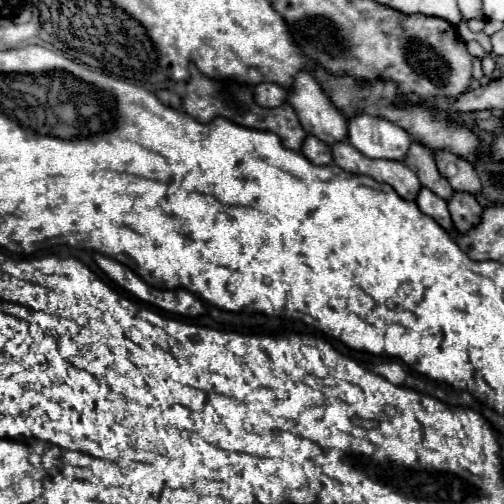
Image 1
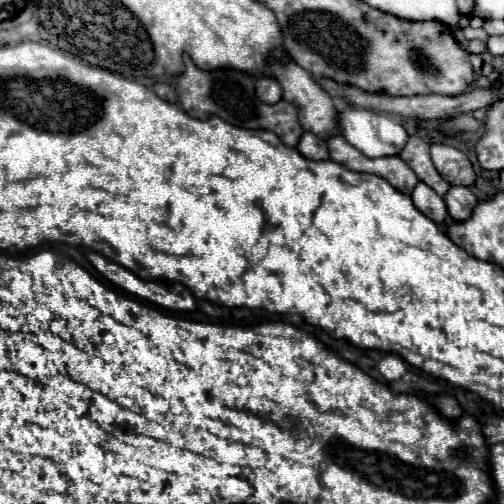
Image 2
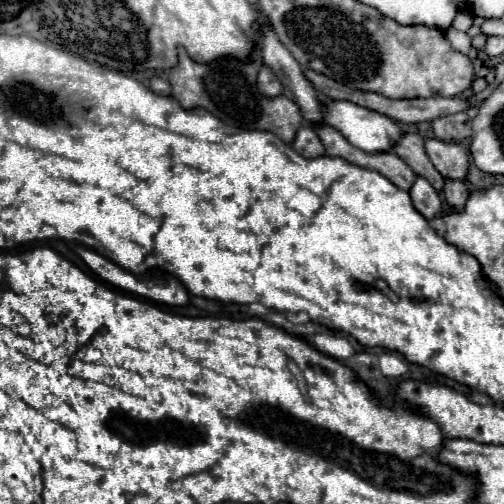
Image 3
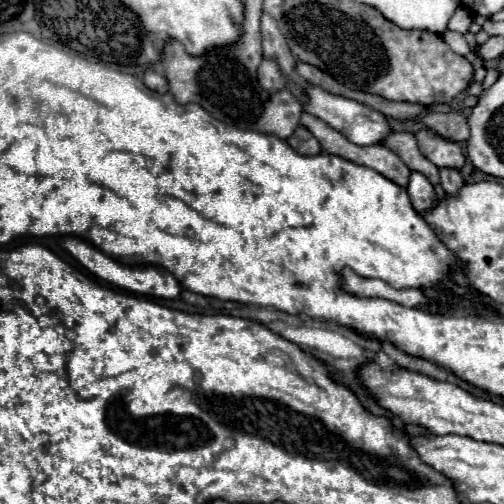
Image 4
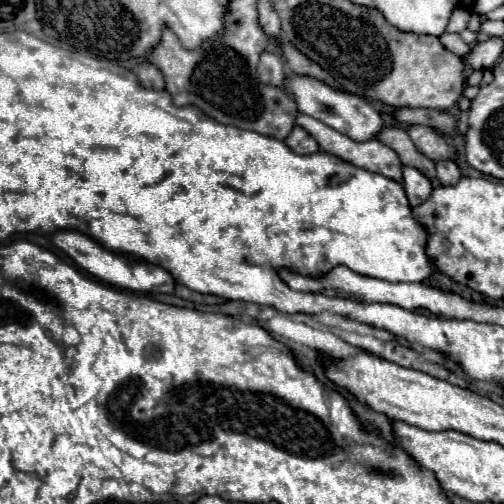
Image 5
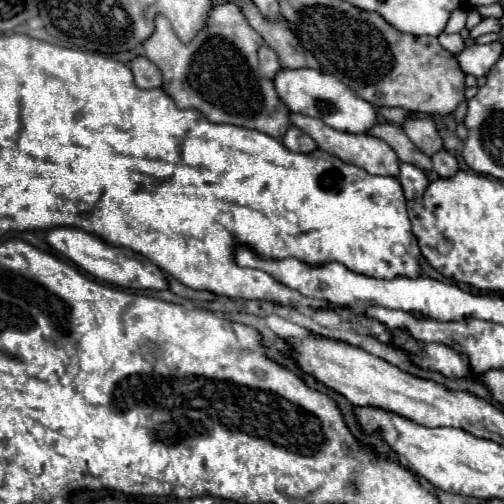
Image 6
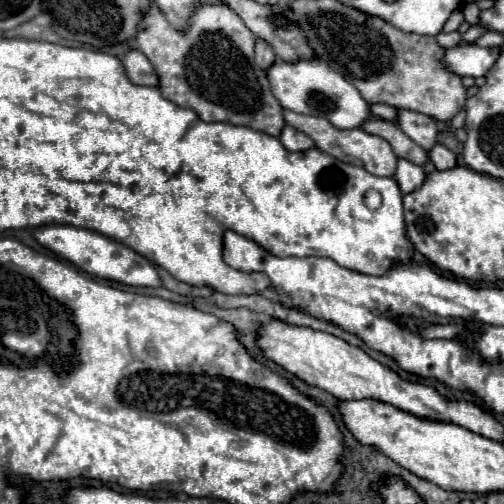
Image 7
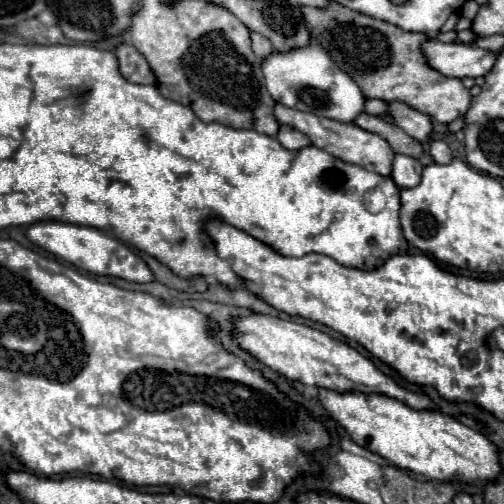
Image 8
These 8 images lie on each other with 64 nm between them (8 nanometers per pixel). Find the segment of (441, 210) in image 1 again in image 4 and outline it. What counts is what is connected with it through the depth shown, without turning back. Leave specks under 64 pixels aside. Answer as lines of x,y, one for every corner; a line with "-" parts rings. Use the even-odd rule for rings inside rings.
412,172
410,184
408,184
406,190
408,190
408,196
410,196
410,200
412,200
412,206
414,206
420,214
432,210
432,208
436,206
436,202
438,202
438,196
436,196
436,192
434,192
434,186
432,186
432,184
426,180
426,176
420,174
420,172

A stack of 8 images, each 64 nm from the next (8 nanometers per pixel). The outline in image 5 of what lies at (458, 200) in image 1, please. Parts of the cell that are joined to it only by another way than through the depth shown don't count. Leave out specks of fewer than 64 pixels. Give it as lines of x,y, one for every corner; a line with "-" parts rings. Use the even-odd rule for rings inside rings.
452,160
438,162
438,164
436,164
436,172
438,172
438,180
440,180
442,186
454,186
454,184
462,178
458,166
456,166

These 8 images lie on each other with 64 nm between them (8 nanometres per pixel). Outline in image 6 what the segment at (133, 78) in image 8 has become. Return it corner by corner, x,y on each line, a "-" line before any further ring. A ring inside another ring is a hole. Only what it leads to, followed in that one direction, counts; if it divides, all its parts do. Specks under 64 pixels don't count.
140,56
132,60
132,72
134,72
134,82
140,88
160,88
162,86
162,74
148,58

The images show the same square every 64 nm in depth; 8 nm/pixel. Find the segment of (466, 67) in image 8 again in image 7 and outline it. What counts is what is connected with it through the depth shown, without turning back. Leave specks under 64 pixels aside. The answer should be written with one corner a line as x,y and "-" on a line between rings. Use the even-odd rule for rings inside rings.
460,44
456,48
446,50
444,64
450,72
458,76
486,76
486,72
492,68
492,64
498,60
500,48
480,48
476,44

